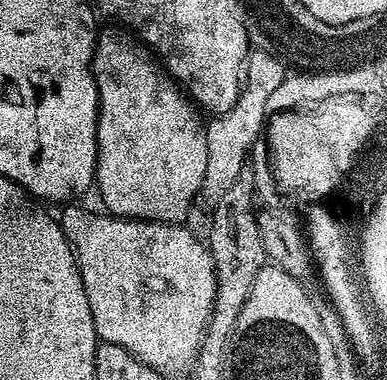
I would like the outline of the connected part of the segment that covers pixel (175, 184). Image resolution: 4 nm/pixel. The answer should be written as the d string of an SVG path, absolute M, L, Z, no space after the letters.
M119 30L98 31L95 55L91 61L99 93L94 189L99 189L100 200L108 206L104 207L116 218L186 223L191 201L194 200L195 193L198 195L202 191L205 180L207 131L204 119L199 119L200 111L194 101L160 65L156 55L146 45L136 41L130 33Z

